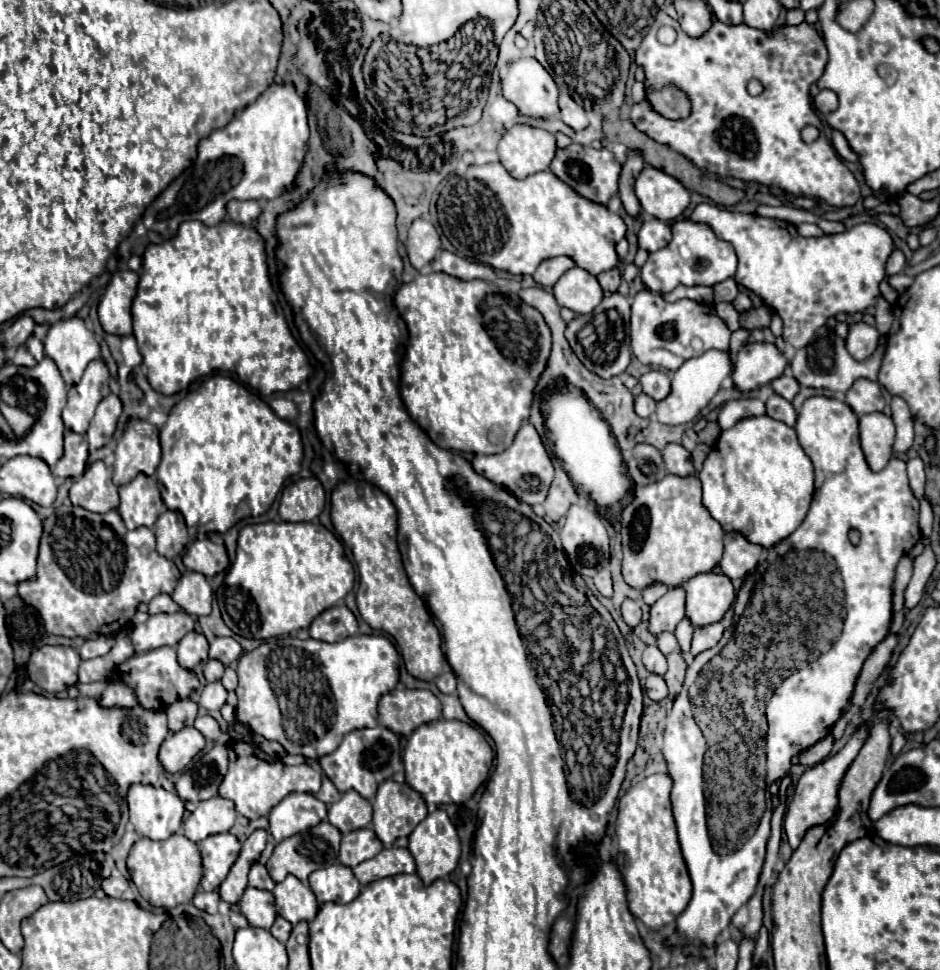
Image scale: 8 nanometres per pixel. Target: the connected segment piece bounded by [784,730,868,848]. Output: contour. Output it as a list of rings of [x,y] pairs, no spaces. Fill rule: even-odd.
[[[858,730],[854,738],[848,740],[848,744],[832,758],[824,760],[822,764],[816,764],[812,768],[808,768],[802,778],[798,780],[796,784],[796,790],[794,790],[794,796],[792,796],[792,802],[788,804],[788,810],[786,810],[786,818],[784,818],[784,828],[786,828],[786,834],[788,834],[788,842],[792,848],[798,848],[800,840],[804,838],[806,830],[810,826],[816,826],[816,824],[824,824],[828,822],[836,810],[838,810],[838,786],[848,770],[848,766],[852,764],[852,760],[856,758],[860,746],[864,744],[866,740],[866,730]]]

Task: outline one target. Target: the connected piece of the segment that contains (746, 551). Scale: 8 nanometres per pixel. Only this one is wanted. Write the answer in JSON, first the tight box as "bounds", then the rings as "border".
{"bounds":[720,532,762,580],"border":[[[730,532],[724,536],[724,556],[720,560],[720,568],[730,580],[738,580],[752,572],[762,556],[762,546],[748,542],[742,534]]]}

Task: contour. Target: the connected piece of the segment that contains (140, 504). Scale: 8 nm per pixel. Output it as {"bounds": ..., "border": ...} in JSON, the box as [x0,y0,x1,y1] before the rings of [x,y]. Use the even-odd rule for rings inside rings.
{"bounds":[118,474,168,530],"border":[[[138,474],[132,482],[120,486],[120,506],[118,512],[128,530],[140,526],[152,528],[156,518],[168,510],[160,498],[158,480],[154,476]]]}

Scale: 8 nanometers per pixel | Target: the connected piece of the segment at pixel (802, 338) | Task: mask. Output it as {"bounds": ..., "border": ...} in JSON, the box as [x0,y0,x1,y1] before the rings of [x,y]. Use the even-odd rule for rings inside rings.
{"bounds":[690,202,894,350],"border":[[[706,202],[694,208],[690,220],[706,222],[716,232],[718,238],[728,240],[734,246],[738,254],[738,272],[734,280],[742,284],[744,288],[756,292],[784,320],[782,338],[796,350],[806,346],[812,340],[814,332],[820,326],[824,326],[830,316],[836,316],[838,312],[846,312],[846,314],[864,312],[876,304],[876,296],[880,294],[878,284],[886,278],[884,266],[886,266],[888,256],[894,250],[894,242],[890,234],[878,224],[858,224],[840,234],[804,238],[796,232],[796,226],[790,222],[762,218],[758,214],[730,212],[730,210],[724,210],[714,204],[706,204]]]}

